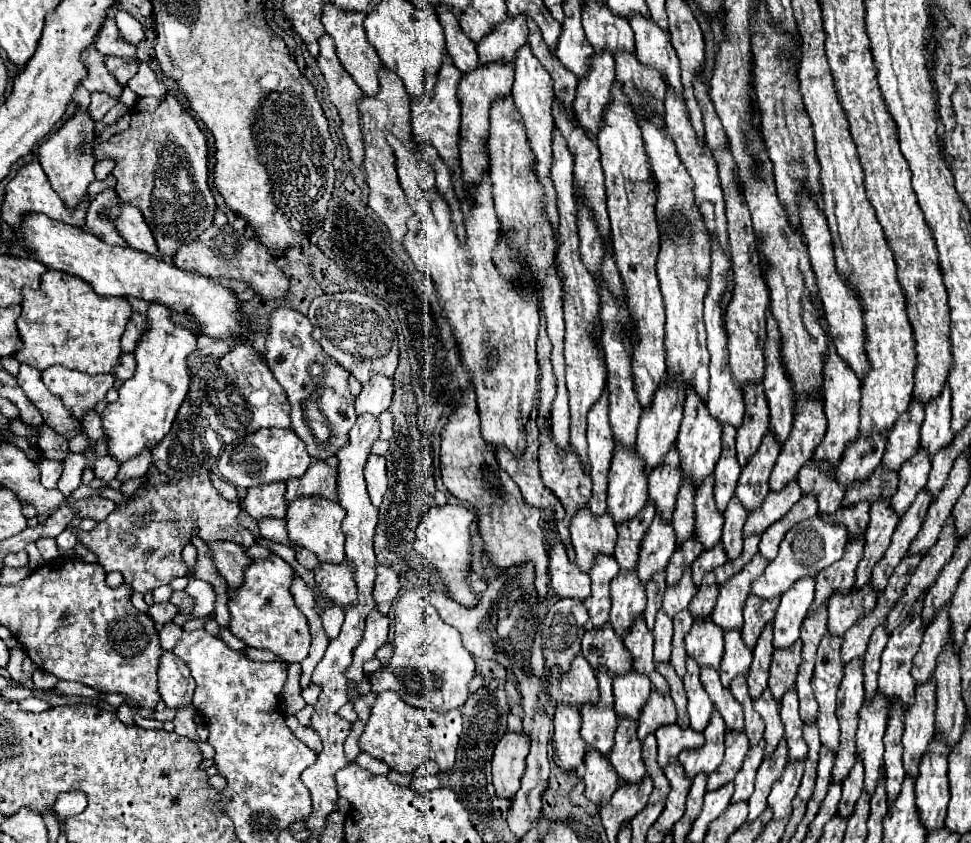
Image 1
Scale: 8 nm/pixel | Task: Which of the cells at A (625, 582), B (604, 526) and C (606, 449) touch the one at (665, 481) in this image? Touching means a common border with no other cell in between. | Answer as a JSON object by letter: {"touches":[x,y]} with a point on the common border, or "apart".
{"A":"apart","B":"apart","C":"apart"}

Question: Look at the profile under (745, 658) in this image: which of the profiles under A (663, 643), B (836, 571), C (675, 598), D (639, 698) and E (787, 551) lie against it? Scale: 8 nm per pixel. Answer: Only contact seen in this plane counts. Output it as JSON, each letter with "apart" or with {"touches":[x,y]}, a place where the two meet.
{"A":"apart","B":"apart","C":"apart","D":"apart","E":"apart"}

